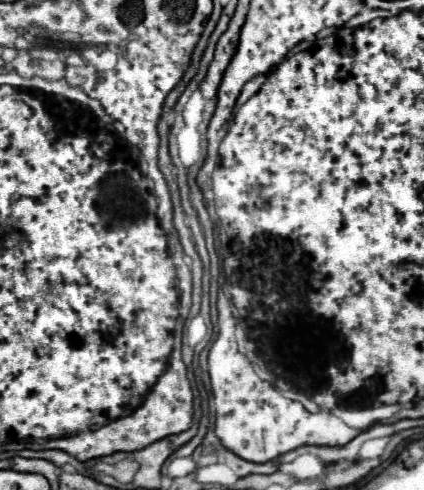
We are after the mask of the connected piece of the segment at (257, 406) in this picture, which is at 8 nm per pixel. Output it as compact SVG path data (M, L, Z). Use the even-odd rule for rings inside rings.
M219 292L219 338L209 350L209 376L217 406L217 436L227 450L249 462L269 462L279 454L295 450L303 444L329 444L343 446L349 438L357 436L355 428L349 428L341 418L331 412L307 412L301 402L287 400L269 382L261 380L247 356L243 356L235 342L235 316L231 312L229 298ZM245 398L245 414L243 414Z

